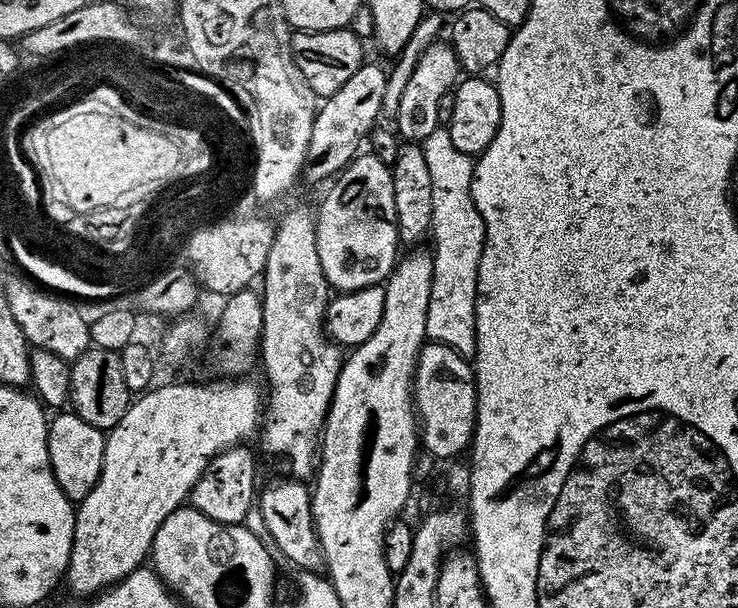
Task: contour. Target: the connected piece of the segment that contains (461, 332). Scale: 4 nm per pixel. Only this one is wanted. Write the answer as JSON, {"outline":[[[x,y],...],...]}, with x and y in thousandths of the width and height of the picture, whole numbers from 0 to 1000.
{"outline":[[[592,207],[588,219],[580,222],[570,235],[573,253],[577,258],[577,273],[581,275],[583,306],[588,313],[588,345],[585,347],[585,372],[583,377],[584,393],[591,393],[591,403],[583,408],[585,418],[585,429],[588,431],[588,457],[583,470],[583,503],[577,510],[577,554],[581,561],[592,566],[603,566],[610,569],[623,586],[630,589],[644,587],[645,582],[645,479],[648,477],[648,438],[653,424],[653,411],[656,410],[656,393],[659,391],[659,378],[653,365],[653,352],[648,352],[648,339],[642,339],[642,319],[640,317],[640,293],[644,268],[641,258],[621,247],[615,240],[615,234],[610,229],[610,220],[603,209]]]}

